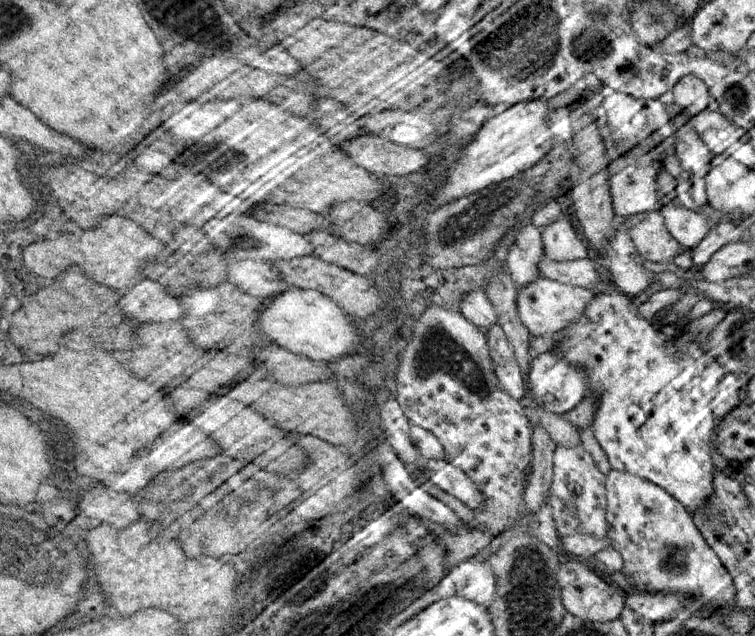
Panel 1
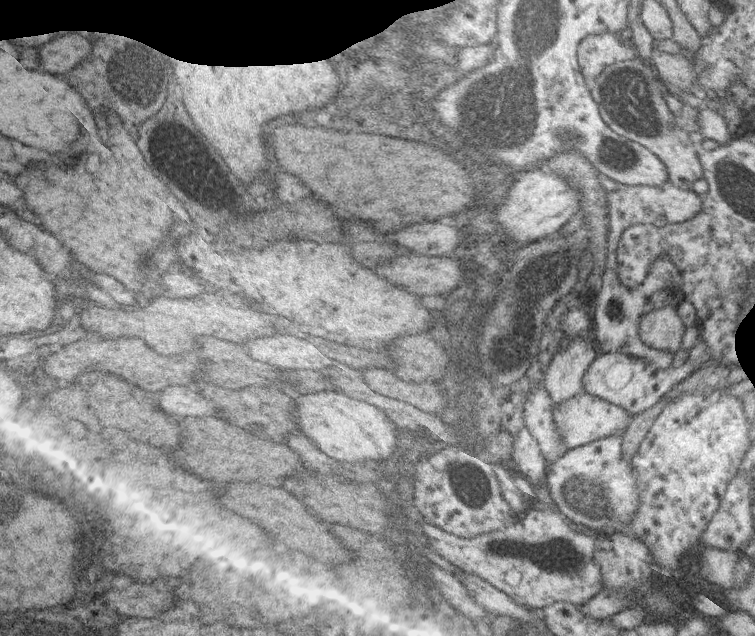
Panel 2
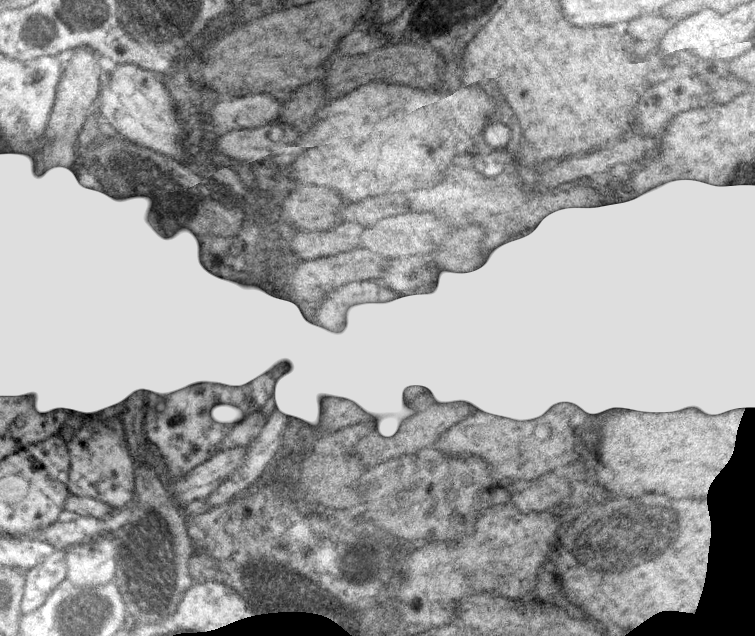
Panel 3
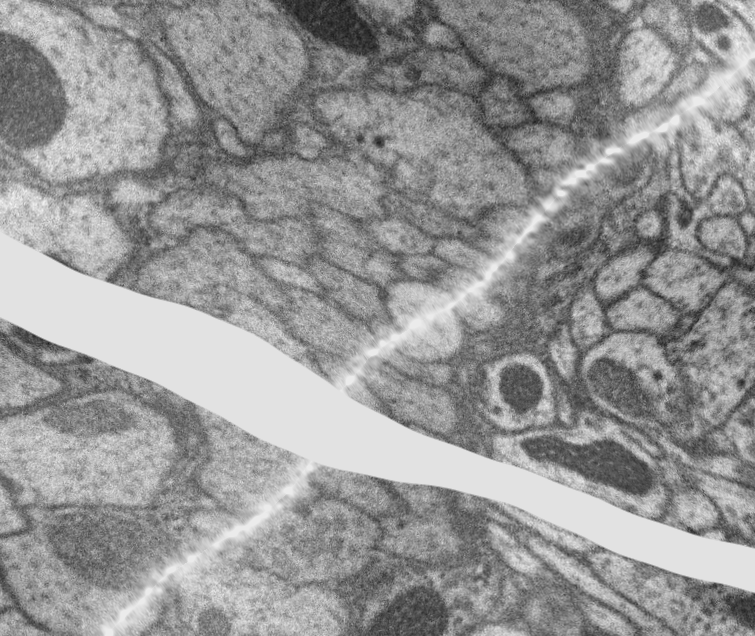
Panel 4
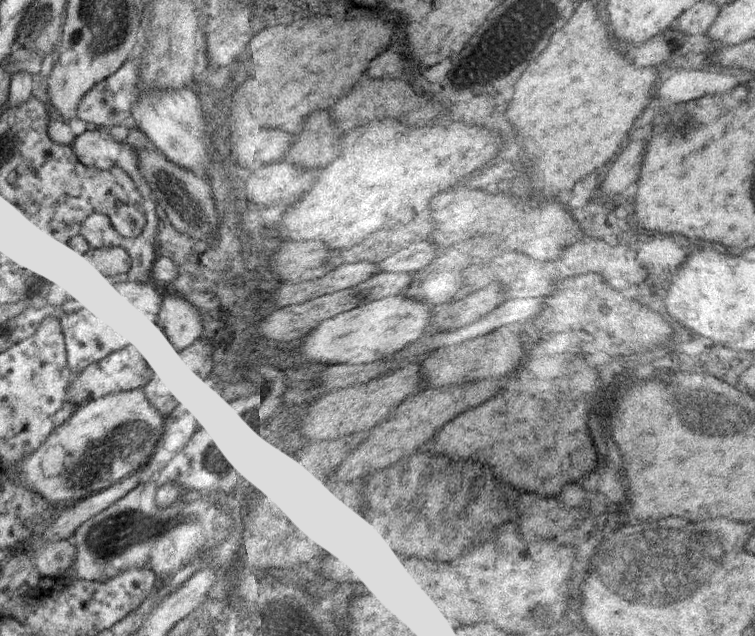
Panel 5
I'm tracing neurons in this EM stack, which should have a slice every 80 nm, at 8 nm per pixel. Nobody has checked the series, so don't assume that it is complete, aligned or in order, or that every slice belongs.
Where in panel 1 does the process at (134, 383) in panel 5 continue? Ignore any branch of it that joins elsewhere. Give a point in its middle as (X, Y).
(543, 307)

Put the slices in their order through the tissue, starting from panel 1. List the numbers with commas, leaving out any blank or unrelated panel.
1, 3, 2, 4, 5

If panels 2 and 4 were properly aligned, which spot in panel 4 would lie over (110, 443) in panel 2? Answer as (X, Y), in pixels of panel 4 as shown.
(204, 294)

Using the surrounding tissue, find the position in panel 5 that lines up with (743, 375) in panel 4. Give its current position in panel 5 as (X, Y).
(0, 433)

